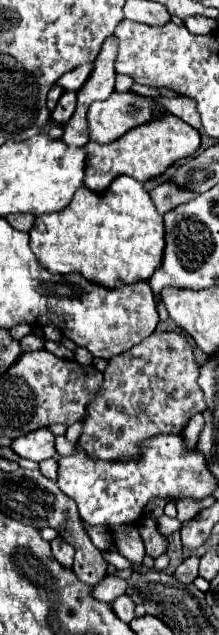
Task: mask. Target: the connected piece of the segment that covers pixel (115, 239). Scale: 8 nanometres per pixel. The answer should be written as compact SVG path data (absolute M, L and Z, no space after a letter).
M131 176L115 178L101 196L83 186L65 210L35 218L29 236L35 256L49 272L79 272L103 288L117 288L119 280L123 284L147 282L161 266L165 250L163 216L157 214L145 186Z

